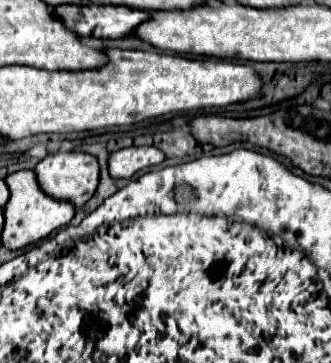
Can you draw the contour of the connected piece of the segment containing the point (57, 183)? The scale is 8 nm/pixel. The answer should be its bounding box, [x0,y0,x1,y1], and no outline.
[35,153,99,207]

